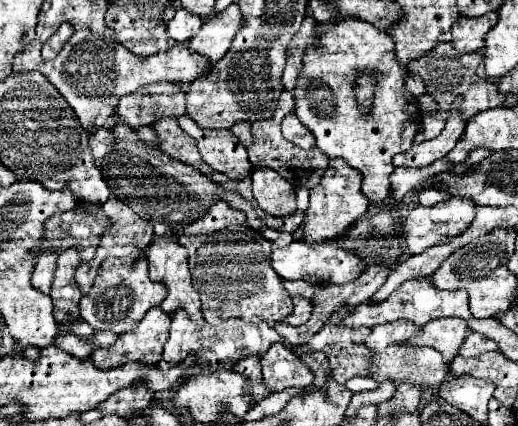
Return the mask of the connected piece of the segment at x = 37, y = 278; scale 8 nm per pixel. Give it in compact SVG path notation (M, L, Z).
M45 251L41 253L39 257L39 263L35 267L35 273L31 277L31 283L35 289L43 291L43 293L49 293L51 289L51 281L53 281L53 275L55 275L55 261L57 261L57 251Z

